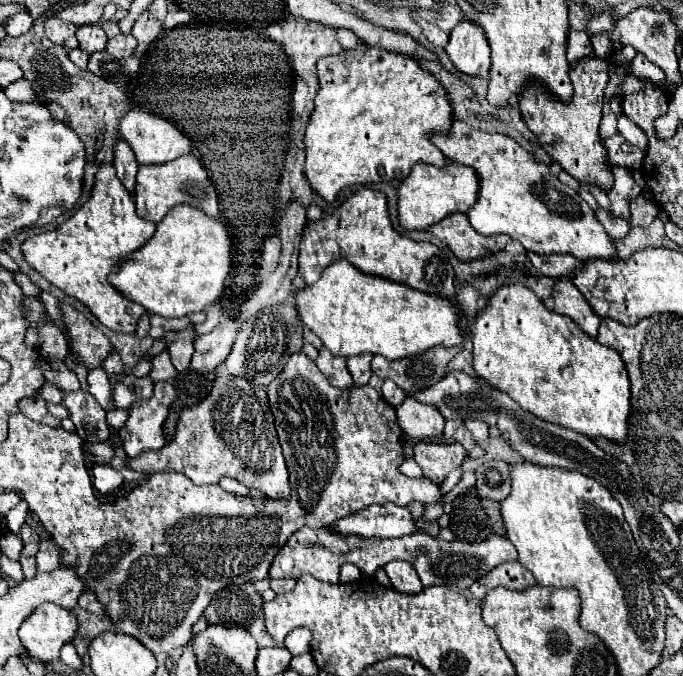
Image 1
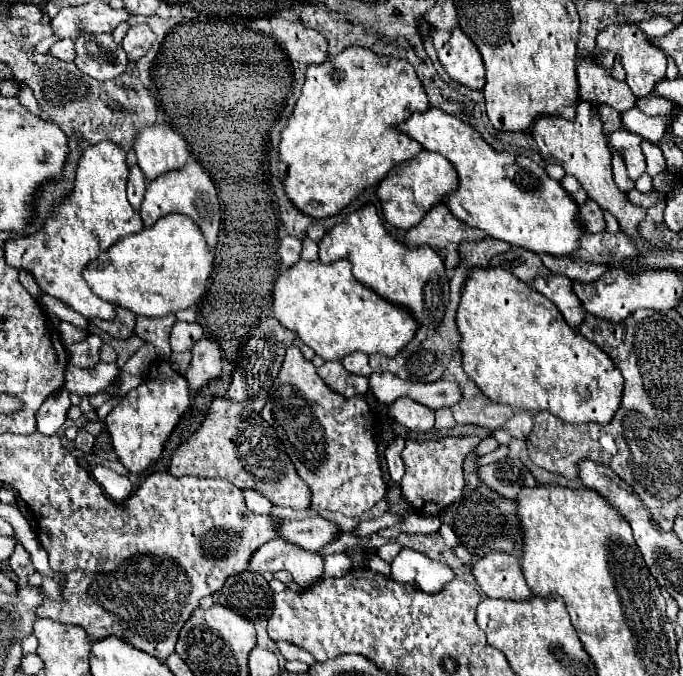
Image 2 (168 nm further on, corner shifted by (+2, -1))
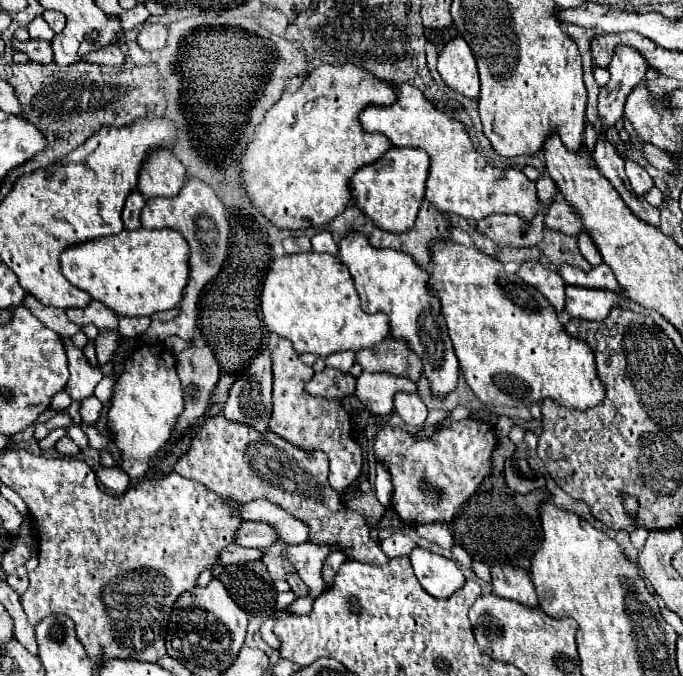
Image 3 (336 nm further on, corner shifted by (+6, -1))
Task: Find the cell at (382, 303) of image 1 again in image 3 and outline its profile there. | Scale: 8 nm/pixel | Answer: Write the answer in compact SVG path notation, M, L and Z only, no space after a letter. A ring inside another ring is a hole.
M310 251L272 259L264 275L260 299L264 325L278 337L292 341L298 355L316 353L326 357L336 351L358 351L374 347L388 335L386 315L362 311L350 271L338 257L328 253Z

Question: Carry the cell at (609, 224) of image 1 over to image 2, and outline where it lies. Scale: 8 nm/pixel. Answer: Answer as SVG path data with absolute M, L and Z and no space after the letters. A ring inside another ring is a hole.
M588 199L584 203L584 207L580 207L580 215L586 223L586 229L588 233L600 233L606 229L606 221L604 221L604 215L602 215L602 209L598 207L598 203L594 203L592 199Z

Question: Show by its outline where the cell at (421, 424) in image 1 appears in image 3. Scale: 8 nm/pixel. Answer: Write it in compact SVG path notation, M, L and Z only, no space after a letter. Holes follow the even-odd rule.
M398 393L394 395L394 411L404 419L404 423L412 427L422 427L428 415L424 401L418 393Z

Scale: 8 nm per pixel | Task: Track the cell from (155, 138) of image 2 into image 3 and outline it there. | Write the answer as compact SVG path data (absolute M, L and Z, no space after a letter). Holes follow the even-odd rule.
M156 149L144 163L138 179L142 197L174 197L186 183L184 165L168 149Z

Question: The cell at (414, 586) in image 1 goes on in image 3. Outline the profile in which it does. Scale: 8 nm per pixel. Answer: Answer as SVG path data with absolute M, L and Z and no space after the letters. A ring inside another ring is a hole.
M416 547L410 553L410 561L412 561L414 573L416 573L418 581L422 583L424 591L428 591L436 599L450 597L466 581L464 573L456 561L446 559L428 549Z

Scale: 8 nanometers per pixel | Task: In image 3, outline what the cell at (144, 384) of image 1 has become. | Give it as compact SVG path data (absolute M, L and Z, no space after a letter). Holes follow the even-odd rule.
M94 395L88 397L88 399L84 399L80 403L80 417L82 417L82 421L88 423L88 425L96 423L96 419L100 417L100 409L102 409L102 403Z

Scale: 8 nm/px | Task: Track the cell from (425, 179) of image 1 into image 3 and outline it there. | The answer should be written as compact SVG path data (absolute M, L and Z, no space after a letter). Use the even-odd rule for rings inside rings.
M390 147L378 161L364 165L350 179L350 193L356 207L388 233L406 233L418 215L424 199L430 159L426 151L414 147Z

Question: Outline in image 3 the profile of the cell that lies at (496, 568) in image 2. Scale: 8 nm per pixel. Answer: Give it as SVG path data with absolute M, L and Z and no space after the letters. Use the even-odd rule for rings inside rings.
M494 565L492 587L494 587L494 593L500 597L514 599L528 607L538 607L534 583L524 569L516 569L510 565Z

